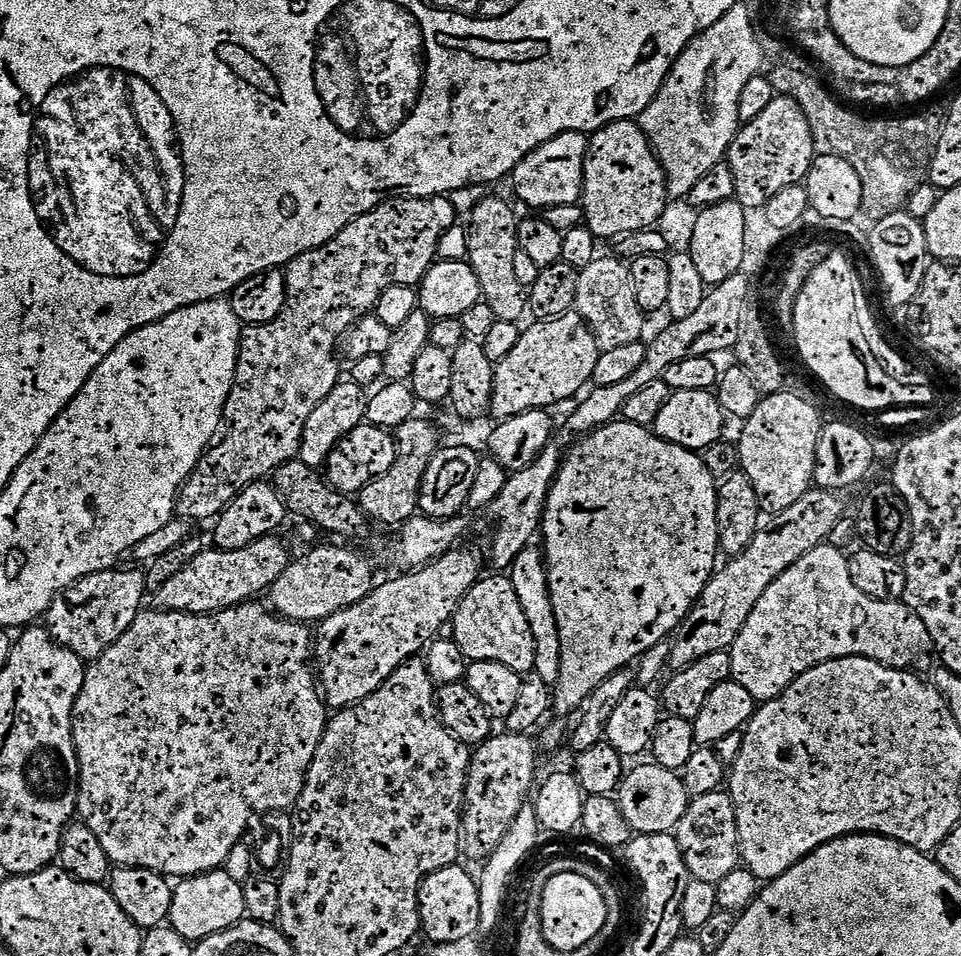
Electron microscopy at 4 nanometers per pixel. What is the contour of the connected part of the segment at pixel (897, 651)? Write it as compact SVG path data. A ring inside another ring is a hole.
M828 542L819 544L766 586L766 594L758 598L758 606L754 606L750 618L746 618L746 626L742 626L742 634L738 634L730 650L731 679L740 684L742 690L750 690L757 702L778 698L796 679L806 674L806 670L814 670L814 666L822 662L861 656L891 668L912 670L930 652L928 631L922 618L899 600L875 600L862 594L862 590L854 586L854 578L850 578L848 556L830 545Z

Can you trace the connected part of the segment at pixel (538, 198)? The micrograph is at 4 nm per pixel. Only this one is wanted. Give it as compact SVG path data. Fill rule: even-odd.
M563 132L540 148L536 148L512 171L511 183L516 183L516 192L532 208L564 208L567 204L581 203L584 195L584 159L588 153L589 137L582 132Z

